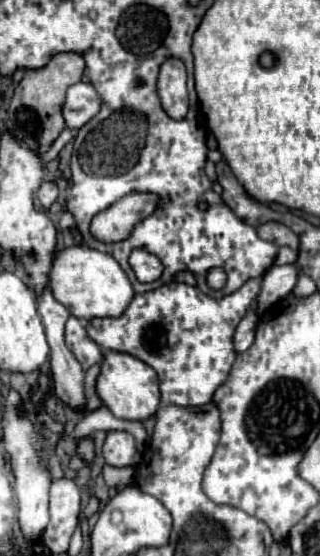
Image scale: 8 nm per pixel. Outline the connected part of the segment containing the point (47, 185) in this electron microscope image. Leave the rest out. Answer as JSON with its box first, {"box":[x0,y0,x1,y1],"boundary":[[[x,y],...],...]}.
{"box":[37,181,59,209],"boundary":[[[45,181],[39,191],[37,191],[37,201],[41,203],[43,209],[49,209],[55,201],[57,201],[57,195],[59,195],[59,189],[57,189],[57,183],[53,181]]]}

